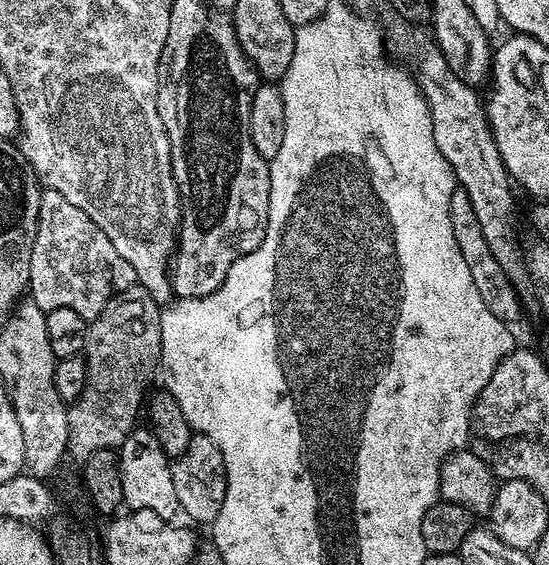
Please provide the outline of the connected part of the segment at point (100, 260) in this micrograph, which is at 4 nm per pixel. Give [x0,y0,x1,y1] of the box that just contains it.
[29,189,138,320]

